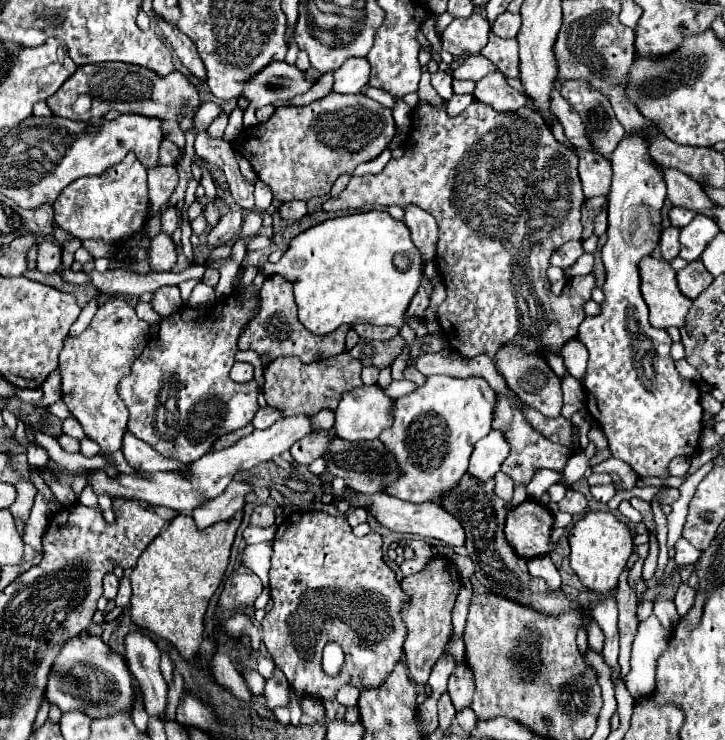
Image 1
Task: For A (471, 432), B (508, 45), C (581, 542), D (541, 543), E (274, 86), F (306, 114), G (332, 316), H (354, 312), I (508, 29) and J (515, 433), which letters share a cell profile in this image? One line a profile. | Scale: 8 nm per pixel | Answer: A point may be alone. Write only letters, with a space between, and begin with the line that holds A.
A
B
C
D
E
F
G H
I
J

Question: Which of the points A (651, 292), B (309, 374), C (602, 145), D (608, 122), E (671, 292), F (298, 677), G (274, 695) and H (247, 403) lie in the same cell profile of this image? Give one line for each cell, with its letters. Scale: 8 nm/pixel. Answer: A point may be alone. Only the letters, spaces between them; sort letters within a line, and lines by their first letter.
A E
B
C D
F
G
H

